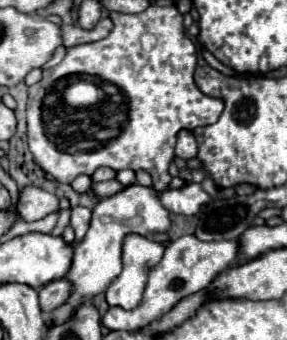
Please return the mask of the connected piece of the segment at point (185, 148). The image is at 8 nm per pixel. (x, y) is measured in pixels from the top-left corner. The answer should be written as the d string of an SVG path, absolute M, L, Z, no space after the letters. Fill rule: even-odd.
M181 131L177 137L177 147L175 147L175 155L189 161L193 157L197 157L197 141L193 137L191 131Z

